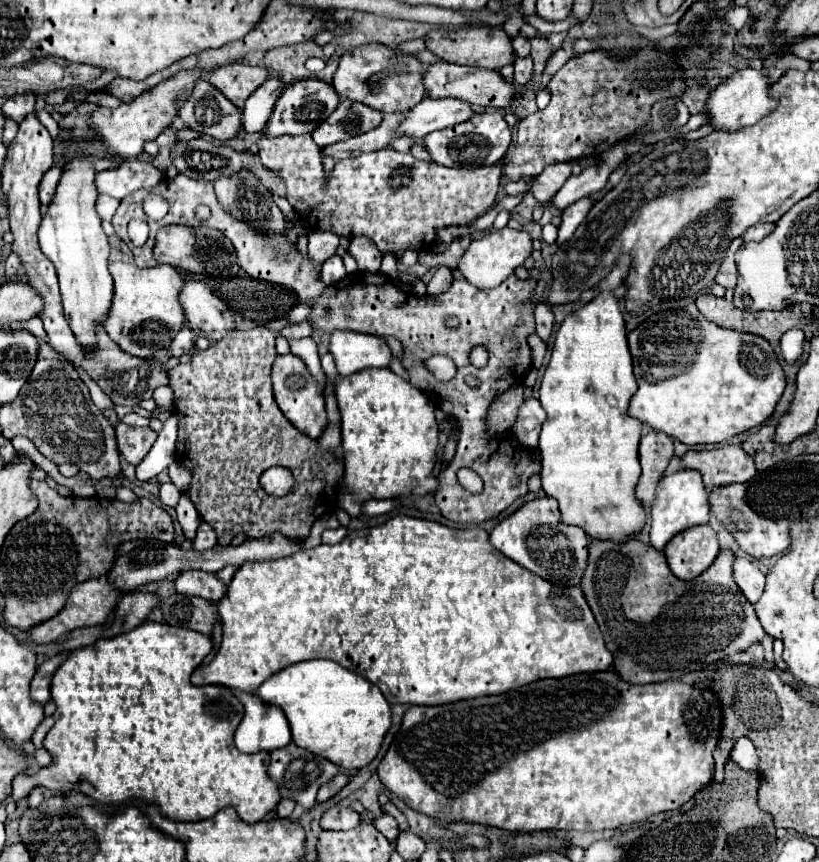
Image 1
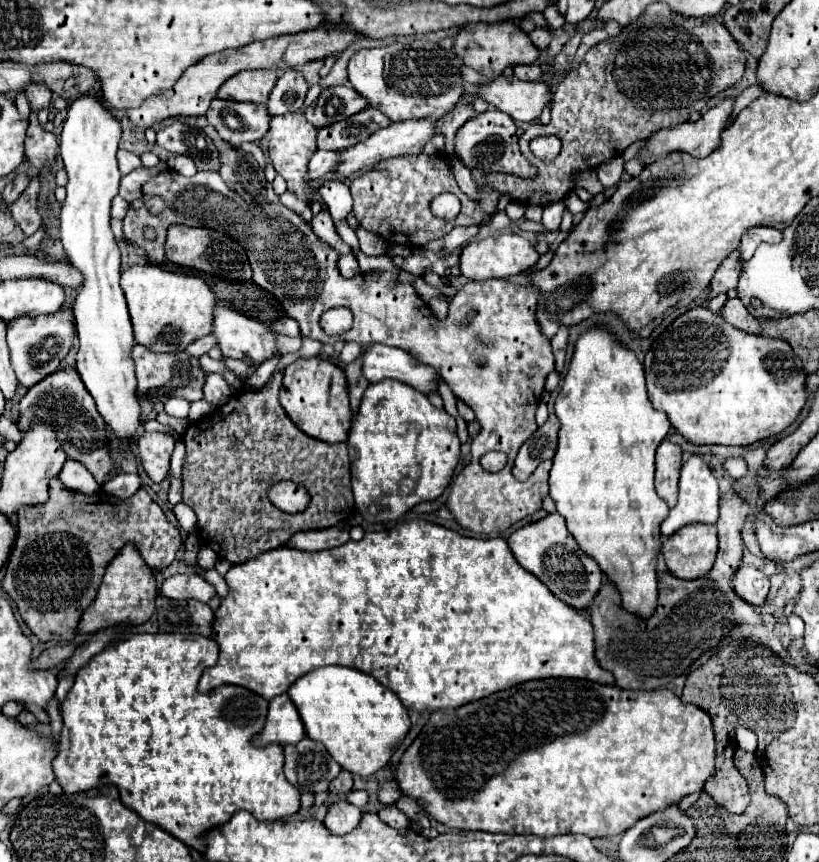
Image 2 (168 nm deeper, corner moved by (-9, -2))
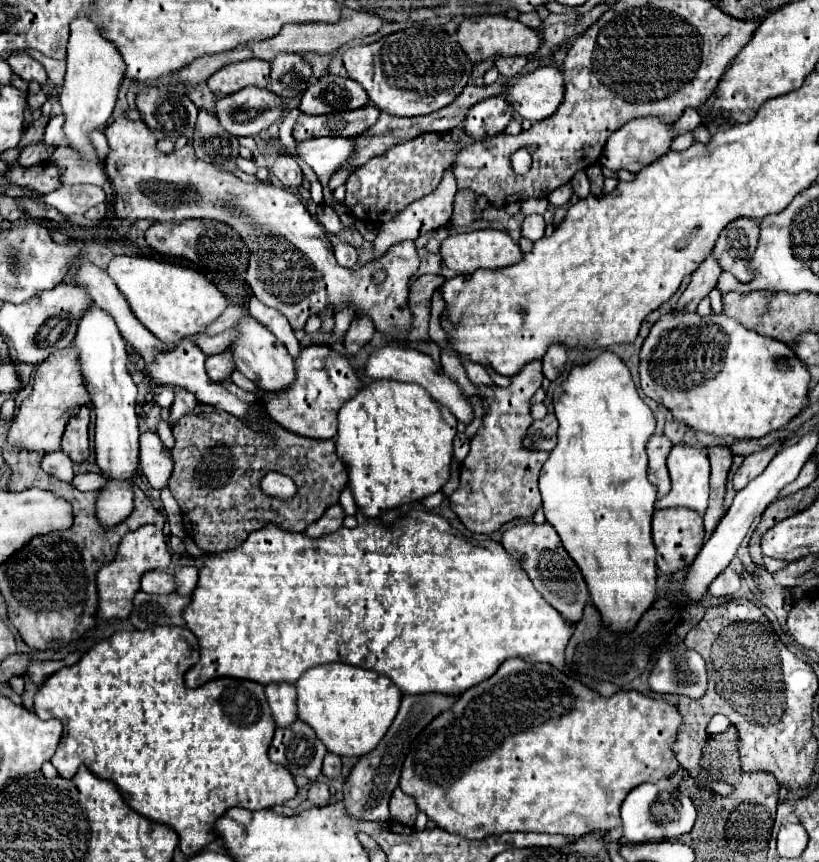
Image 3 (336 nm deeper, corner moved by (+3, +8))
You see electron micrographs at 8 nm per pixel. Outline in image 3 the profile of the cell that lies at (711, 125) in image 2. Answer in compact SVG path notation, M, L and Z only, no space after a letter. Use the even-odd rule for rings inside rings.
M656 117L628 121L622 129L618 129L616 133L612 133L608 137L604 151L602 151L602 157L600 157L600 165L610 171L626 169L626 171L638 173L642 167L658 161L670 149L672 139L674 139L672 125L664 125L662 121L656 121Z

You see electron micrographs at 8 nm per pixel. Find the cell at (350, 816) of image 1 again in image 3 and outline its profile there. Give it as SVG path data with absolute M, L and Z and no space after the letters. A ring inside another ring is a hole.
M316 781L310 785L308 789L308 801L312 801L314 805L326 805L330 801L330 791L328 785L324 781Z

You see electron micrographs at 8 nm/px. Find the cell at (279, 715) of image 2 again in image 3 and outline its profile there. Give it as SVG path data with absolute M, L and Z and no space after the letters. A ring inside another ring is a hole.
M270 683L266 687L266 697L278 727L292 725L298 719L296 687L292 683Z

